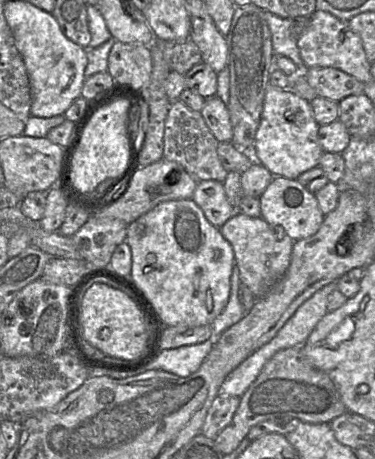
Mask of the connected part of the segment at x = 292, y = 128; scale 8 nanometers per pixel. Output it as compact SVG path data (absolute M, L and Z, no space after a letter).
M270 84L266 87L263 111L253 146L253 158L273 176L297 179L302 173L318 167L324 153L319 139L320 125L316 122L310 102Z

